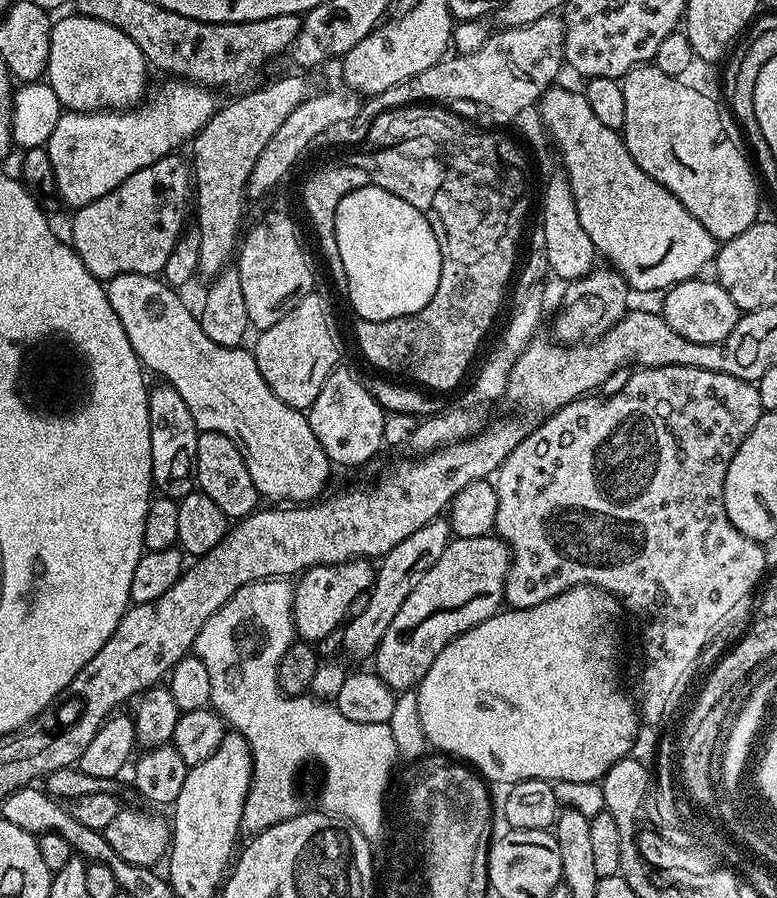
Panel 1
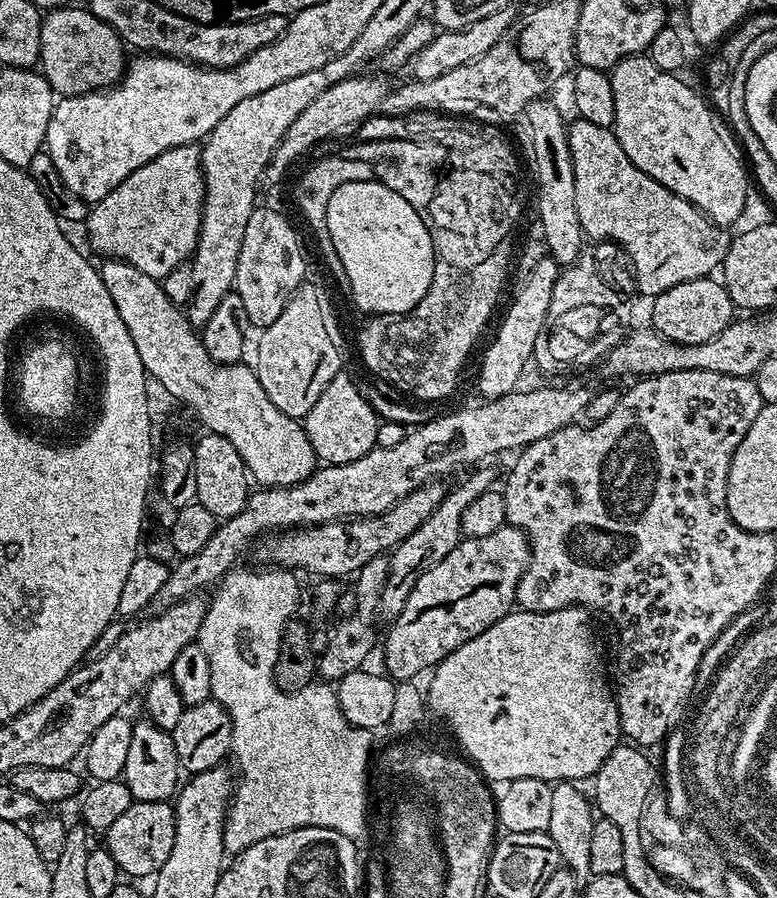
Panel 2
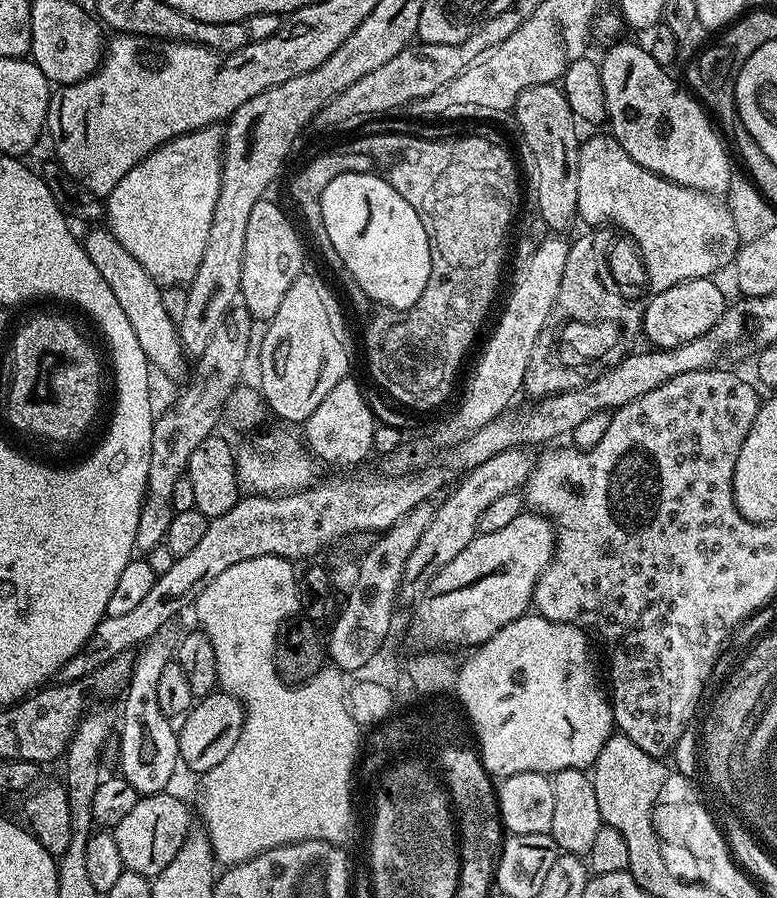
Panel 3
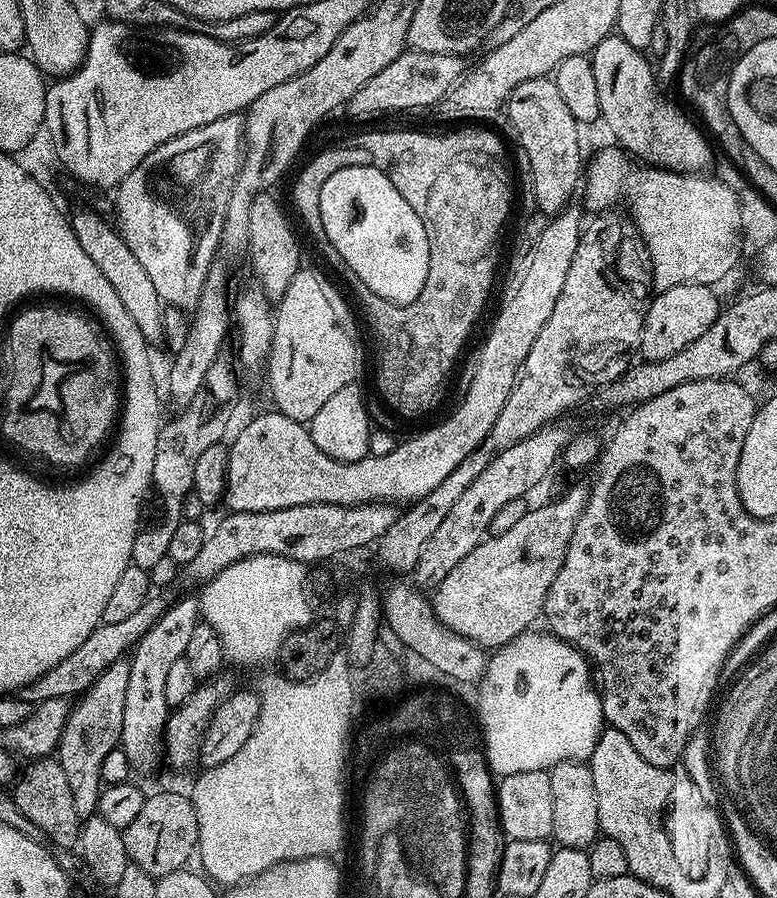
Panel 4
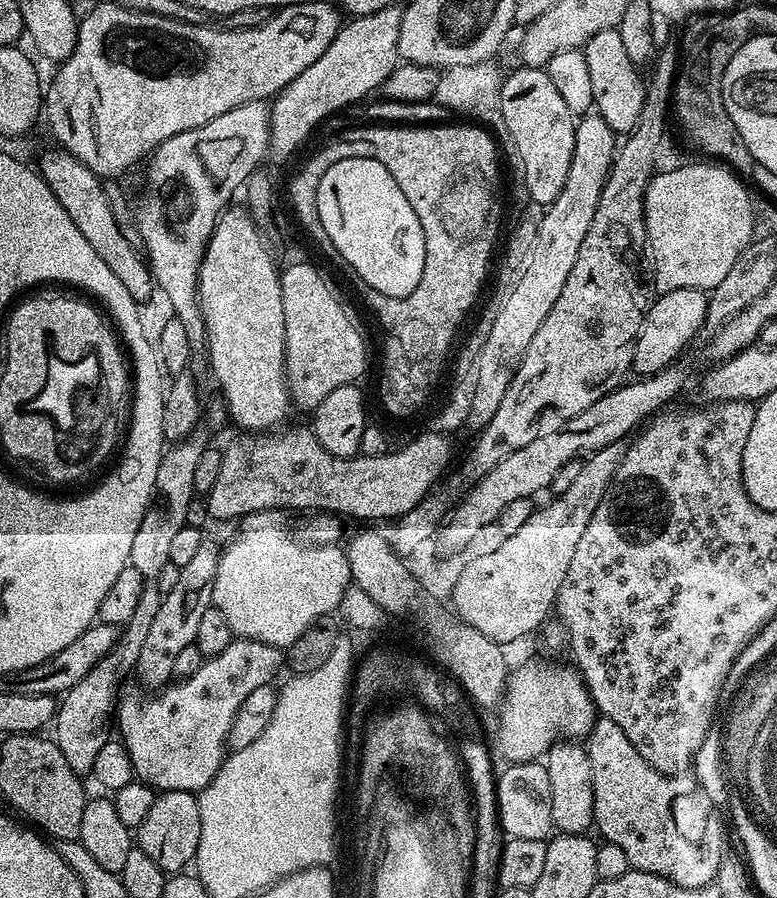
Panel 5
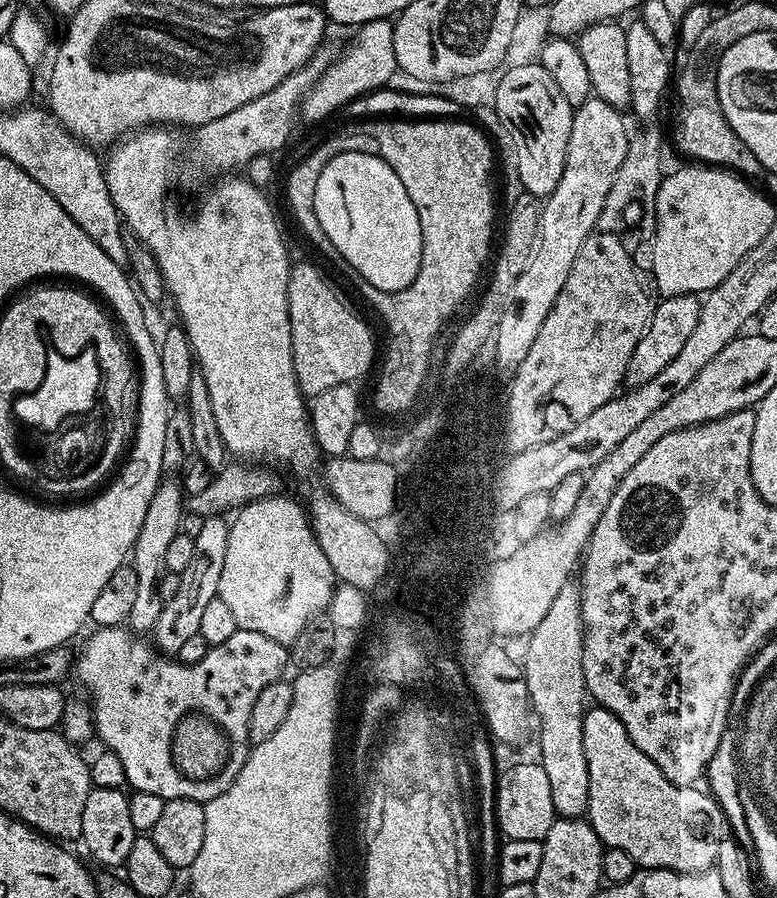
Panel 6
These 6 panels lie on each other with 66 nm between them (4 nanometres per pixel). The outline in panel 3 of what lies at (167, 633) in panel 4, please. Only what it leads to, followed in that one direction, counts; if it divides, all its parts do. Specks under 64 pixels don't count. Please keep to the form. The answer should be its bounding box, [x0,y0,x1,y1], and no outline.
[118,644,181,794]

